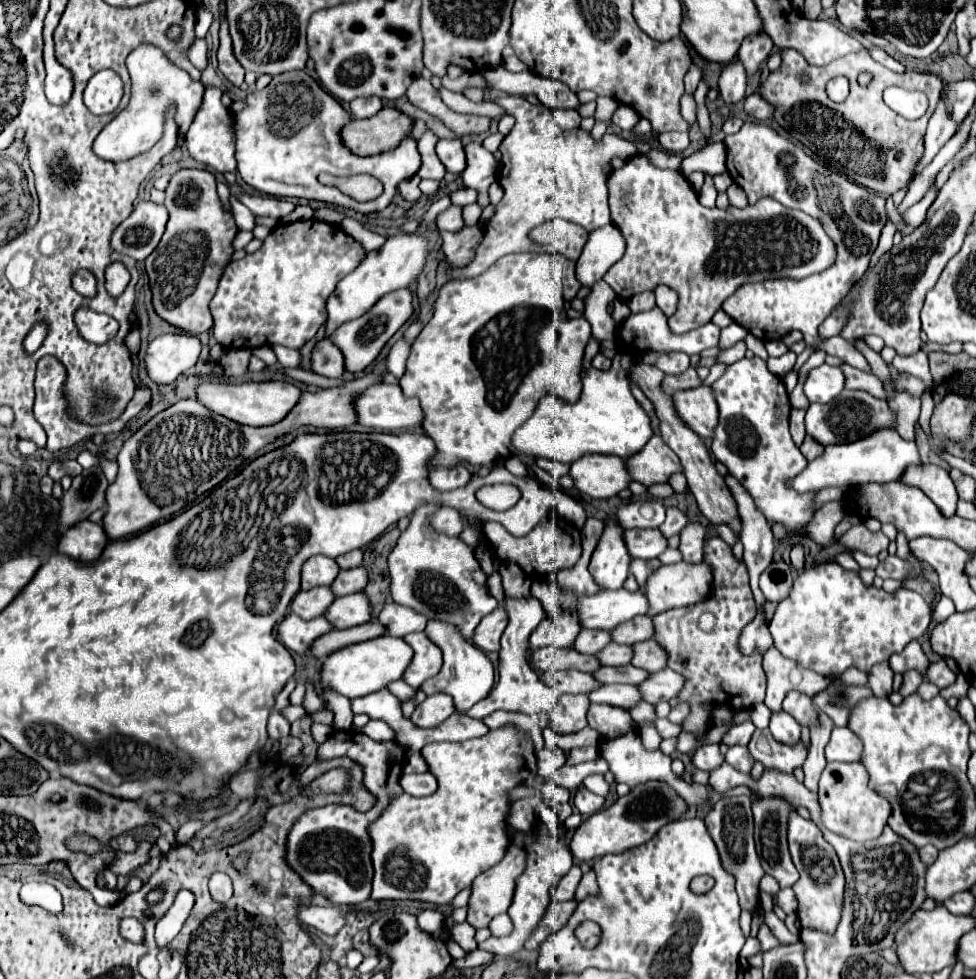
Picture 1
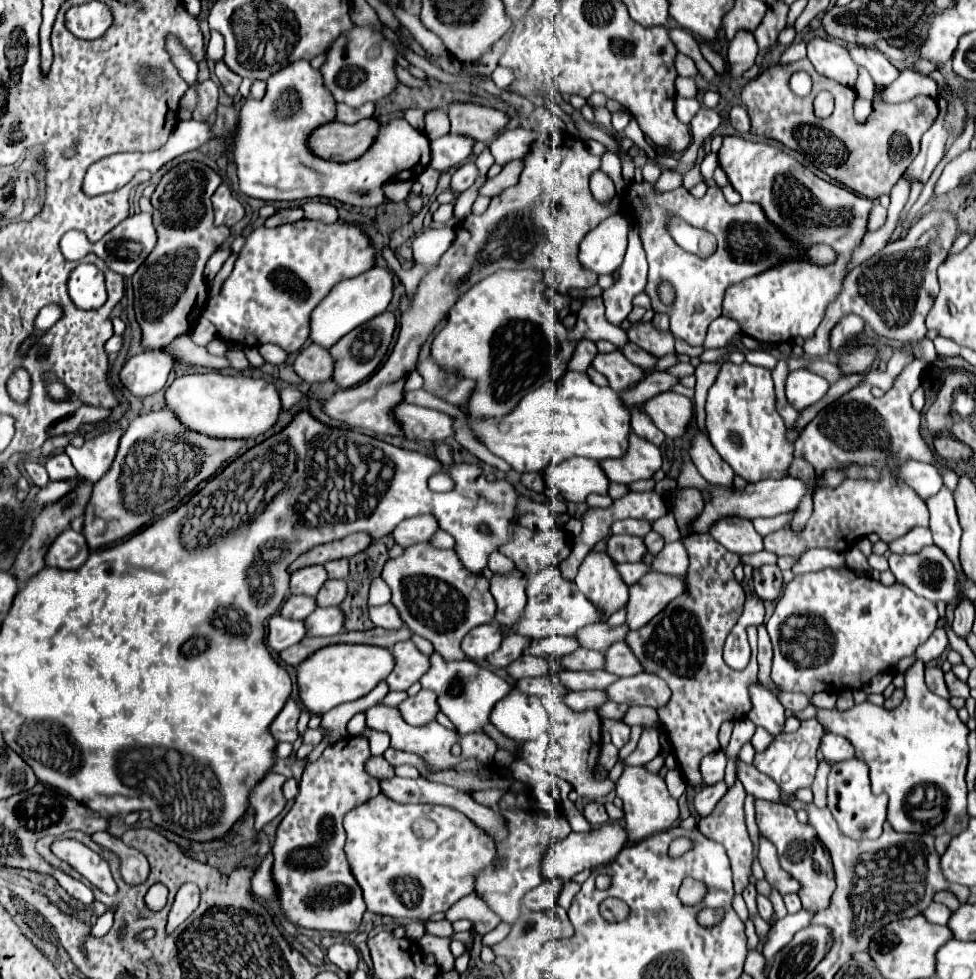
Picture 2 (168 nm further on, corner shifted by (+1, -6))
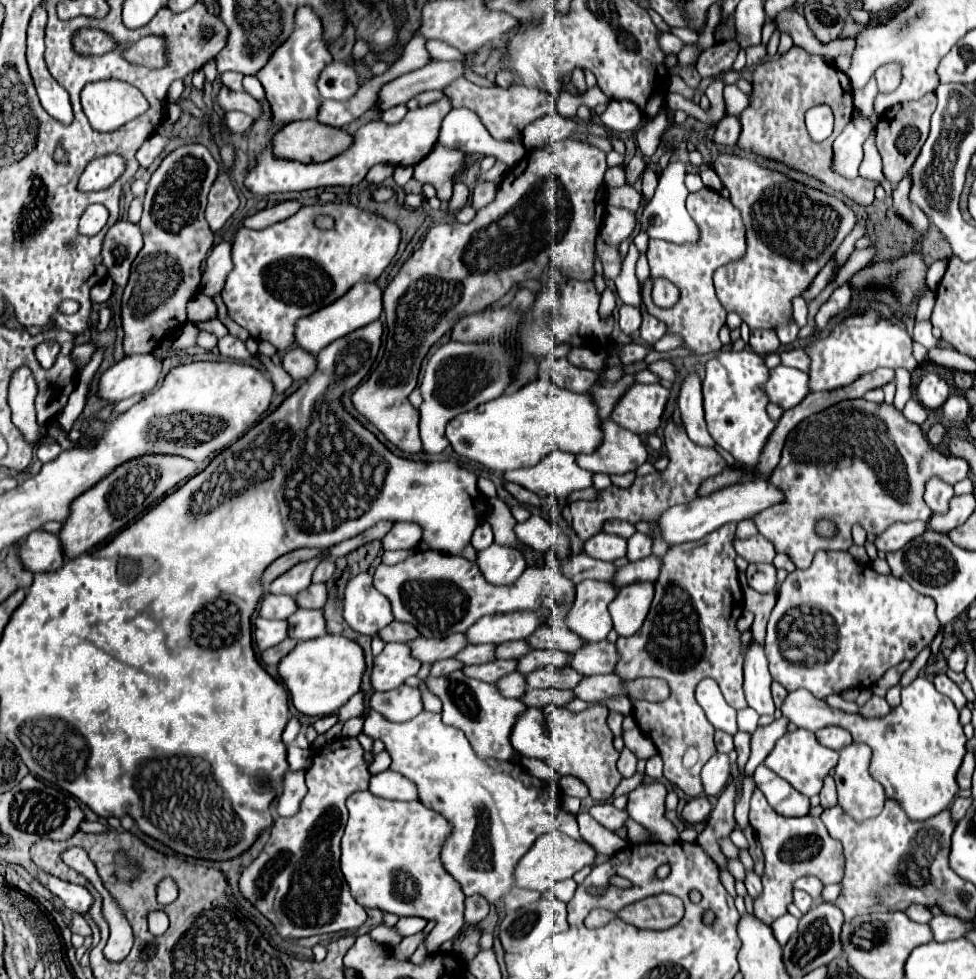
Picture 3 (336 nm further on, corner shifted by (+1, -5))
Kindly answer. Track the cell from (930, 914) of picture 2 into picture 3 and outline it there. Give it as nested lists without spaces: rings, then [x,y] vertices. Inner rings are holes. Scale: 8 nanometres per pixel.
[[[911,905],[905,913],[907,913],[913,921],[917,921],[917,923],[929,923],[929,921],[933,919],[931,909],[925,907],[925,905]]]

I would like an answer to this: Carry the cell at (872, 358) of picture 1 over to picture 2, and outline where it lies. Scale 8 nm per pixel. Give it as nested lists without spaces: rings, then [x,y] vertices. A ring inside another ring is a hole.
[[[847,314],[845,318],[841,318],[841,322],[837,322],[837,326],[831,330],[829,334],[829,342],[831,348],[839,350],[843,348],[849,340],[857,340],[863,334],[863,320],[857,318],[857,314]]]

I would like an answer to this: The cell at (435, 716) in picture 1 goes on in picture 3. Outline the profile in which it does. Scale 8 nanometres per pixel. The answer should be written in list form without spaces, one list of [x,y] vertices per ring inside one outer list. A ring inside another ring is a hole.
[[[401,685],[395,691],[373,693],[369,707],[395,723],[405,723],[423,711],[423,699],[419,687]]]

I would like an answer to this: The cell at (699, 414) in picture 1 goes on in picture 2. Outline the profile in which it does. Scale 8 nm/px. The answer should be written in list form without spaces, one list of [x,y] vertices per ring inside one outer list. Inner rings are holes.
[[[669,390],[643,402],[641,412],[645,412],[667,438],[679,438],[693,418],[693,404],[689,398]]]

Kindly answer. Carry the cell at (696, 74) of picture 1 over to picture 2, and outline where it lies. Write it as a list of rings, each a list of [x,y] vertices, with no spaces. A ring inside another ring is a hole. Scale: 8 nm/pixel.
[[[677,52],[677,56],[675,56],[675,68],[677,68],[679,76],[689,76],[689,78],[693,78],[693,76],[697,74],[695,62],[693,62],[689,56],[681,54],[681,52]]]

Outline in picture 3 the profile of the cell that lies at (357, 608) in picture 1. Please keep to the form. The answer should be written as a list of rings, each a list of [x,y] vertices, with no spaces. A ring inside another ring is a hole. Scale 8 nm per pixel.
[[[299,609],[289,621],[289,637],[297,641],[317,639],[327,635],[327,621],[321,609]]]

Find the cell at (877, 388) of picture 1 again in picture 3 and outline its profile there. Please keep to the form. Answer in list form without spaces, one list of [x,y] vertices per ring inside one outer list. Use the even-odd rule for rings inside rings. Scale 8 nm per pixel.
[[[805,349],[781,351],[779,355],[781,355],[783,365],[787,365],[787,367],[795,367],[795,369],[801,369],[801,371],[809,371],[809,367],[811,367],[811,359],[809,359],[809,355],[805,353]]]

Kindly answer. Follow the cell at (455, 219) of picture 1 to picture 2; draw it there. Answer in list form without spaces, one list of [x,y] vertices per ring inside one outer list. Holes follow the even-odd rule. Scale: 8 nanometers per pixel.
[[[441,204],[435,212],[433,212],[433,220],[445,224],[449,218],[453,216],[453,204]]]

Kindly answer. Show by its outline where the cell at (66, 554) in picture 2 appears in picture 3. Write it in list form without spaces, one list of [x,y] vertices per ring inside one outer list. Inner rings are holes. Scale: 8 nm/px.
[[[43,529],[33,531],[19,549],[23,565],[33,573],[57,571],[65,565],[65,553],[59,535],[47,533]]]

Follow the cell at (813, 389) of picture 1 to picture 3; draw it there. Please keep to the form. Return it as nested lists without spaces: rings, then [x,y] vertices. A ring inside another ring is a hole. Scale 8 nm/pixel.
[[[779,365],[771,369],[771,377],[765,383],[765,393],[769,393],[773,403],[781,405],[783,409],[791,409],[811,393],[809,375],[801,373],[799,369]]]

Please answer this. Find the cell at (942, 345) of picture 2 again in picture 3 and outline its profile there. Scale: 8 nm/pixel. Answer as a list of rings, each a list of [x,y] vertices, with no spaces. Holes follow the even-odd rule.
[[[921,321],[921,323],[915,323],[915,331],[913,331],[913,339],[919,341],[921,345],[925,345],[927,349],[933,349],[933,347],[939,347],[939,341],[933,337],[931,333],[931,323],[927,321]]]

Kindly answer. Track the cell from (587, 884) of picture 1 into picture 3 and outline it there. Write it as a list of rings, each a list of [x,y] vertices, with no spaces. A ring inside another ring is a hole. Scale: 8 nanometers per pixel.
[[[565,879],[565,881],[561,881],[561,883],[555,883],[553,885],[553,895],[559,899],[559,901],[563,901],[563,903],[567,903],[571,897],[573,897],[573,893],[575,893],[575,881],[573,879]]]

